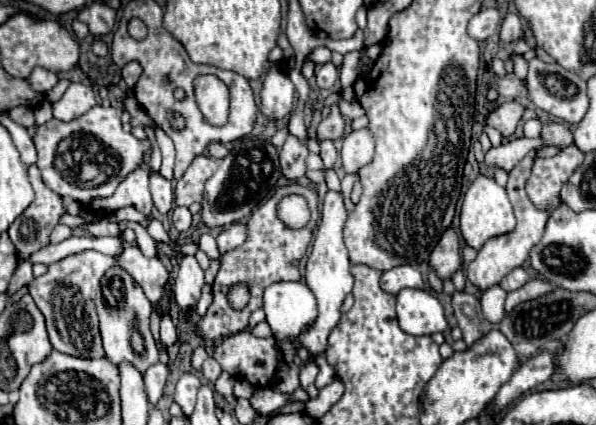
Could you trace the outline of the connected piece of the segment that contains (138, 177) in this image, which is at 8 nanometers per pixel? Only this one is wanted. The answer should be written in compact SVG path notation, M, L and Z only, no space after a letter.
M137 167L131 171L115 189L111 197L97 197L93 199L87 209L91 209L97 215L103 213L115 213L121 207L135 207L137 211L149 215L153 209L151 193L149 193L149 175L143 167Z

